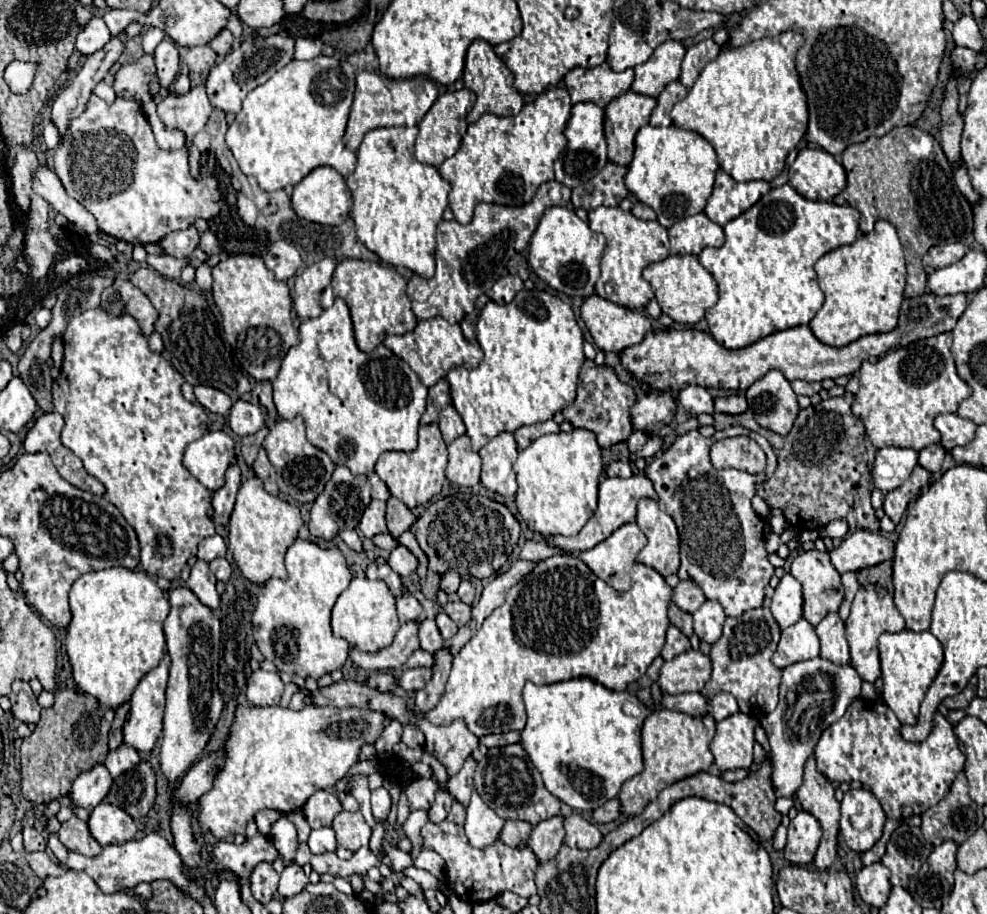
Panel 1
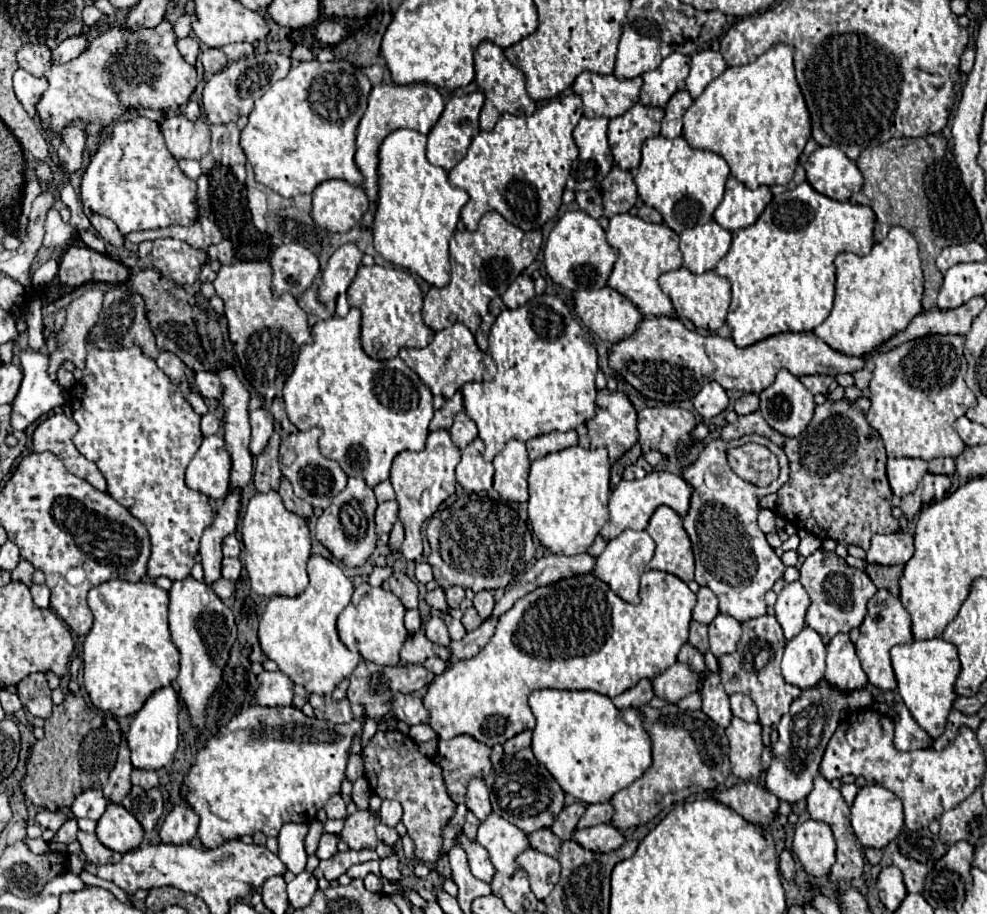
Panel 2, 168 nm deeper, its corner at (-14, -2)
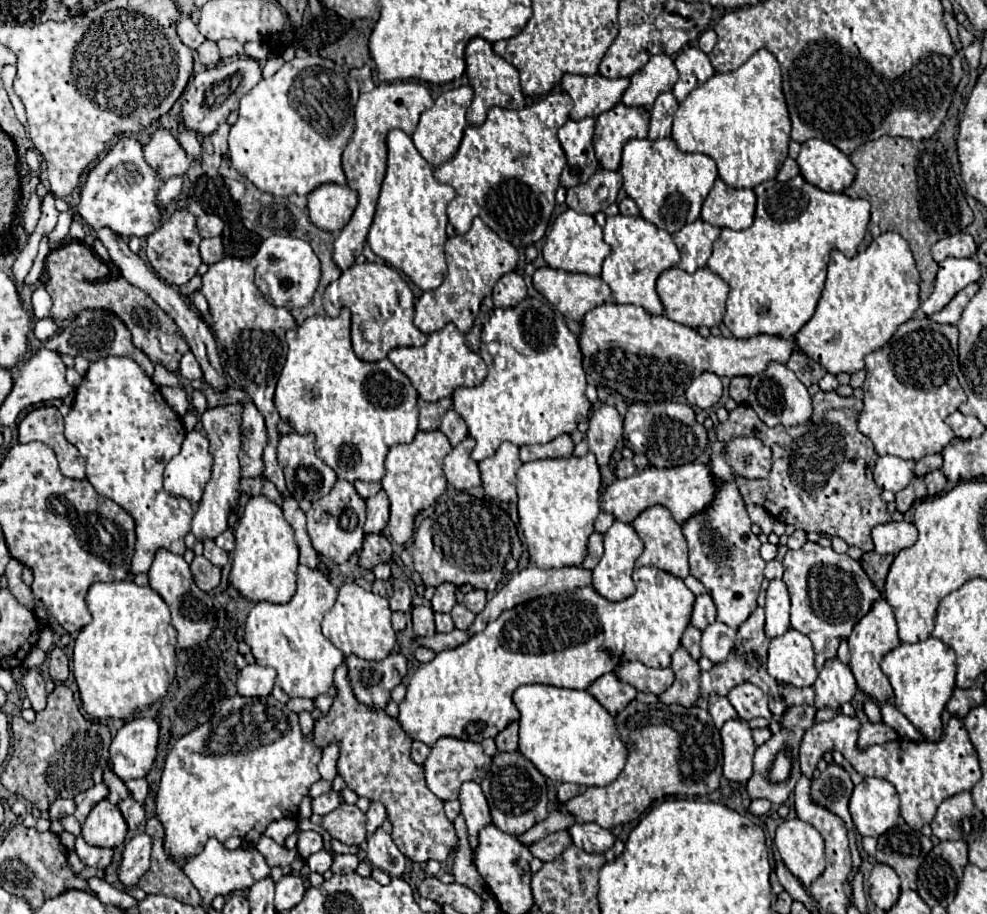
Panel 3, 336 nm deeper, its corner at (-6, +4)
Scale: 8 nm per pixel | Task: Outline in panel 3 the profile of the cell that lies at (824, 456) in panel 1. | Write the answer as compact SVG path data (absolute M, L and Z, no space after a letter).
M819 391L813 397L813 415L805 425L797 427L767 427L749 405L739 405L735 411L729 413L729 419L725 423L719 423L715 427L719 441L729 441L735 435L737 437L749 437L755 435L773 451L773 467L765 479L749 481L749 479L737 479L739 491L743 495L743 501L747 505L761 505L765 507L777 521L795 525L797 529L803 529L805 533L815 531L821 535L837 535L847 545L855 545L861 551L873 551L871 541L871 529L881 523L889 523L891 515L887 513L885 501L881 499L883 489L879 489L873 481L873 467L877 461L877 453L871 445L871 439L865 437L857 429L857 415L863 409L863 401L851 397L841 397L835 391L825 393Z

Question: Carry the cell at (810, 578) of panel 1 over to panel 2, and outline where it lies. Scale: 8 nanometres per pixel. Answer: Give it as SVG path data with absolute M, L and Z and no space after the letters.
M817 549L811 557L807 557L799 569L801 577L799 583L809 593L811 605L805 613L805 625L815 629L823 643L827 645L837 633L849 633L851 629L859 627L867 615L867 603L877 593L877 587L867 577L865 571L851 567L845 559L837 557L835 551Z

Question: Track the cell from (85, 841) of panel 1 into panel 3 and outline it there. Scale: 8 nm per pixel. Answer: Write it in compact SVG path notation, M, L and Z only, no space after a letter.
M77 837L75 851L87 867L95 867L95 869L105 869L113 859L113 849L101 849L101 847L87 845L83 837Z

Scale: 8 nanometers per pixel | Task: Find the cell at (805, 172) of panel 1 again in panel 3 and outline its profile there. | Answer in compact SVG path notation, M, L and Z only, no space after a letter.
M823 139L805 141L801 145L797 163L801 175L823 191L843 191L853 183L857 175L857 169L849 157Z

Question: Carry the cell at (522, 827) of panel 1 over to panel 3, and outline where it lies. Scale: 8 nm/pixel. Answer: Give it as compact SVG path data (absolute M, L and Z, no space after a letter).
M557 831L543 837L543 841L537 841L535 845L531 845L529 851L533 857L541 861L555 861L567 845L571 845L571 835L567 831Z

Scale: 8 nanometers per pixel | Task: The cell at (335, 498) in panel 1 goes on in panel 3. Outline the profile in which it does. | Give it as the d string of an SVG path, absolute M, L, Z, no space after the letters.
M339 479L331 489L331 493L315 501L313 507L307 511L307 533L311 537L315 551L339 565L345 563L355 551L363 547L365 539L363 525L365 525L365 501L359 497L353 483L345 479Z

